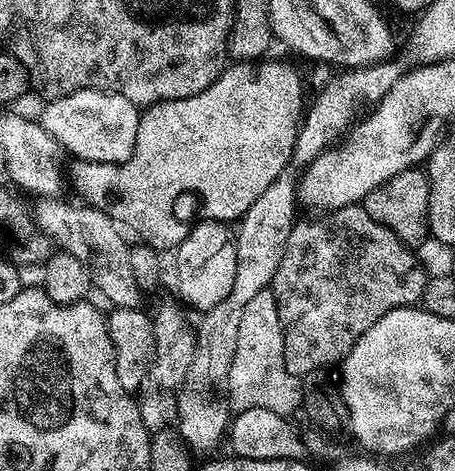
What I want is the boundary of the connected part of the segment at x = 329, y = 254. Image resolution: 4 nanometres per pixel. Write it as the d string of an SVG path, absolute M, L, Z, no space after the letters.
M364 206L340 207L312 218L316 219L301 218L294 223L270 286L284 327L286 369L299 377L343 363L358 337L362 337L378 317L386 317L390 309L419 304L430 278L429 272L424 272L423 265L416 260L412 252L415 250L390 233L386 225L374 221Z

